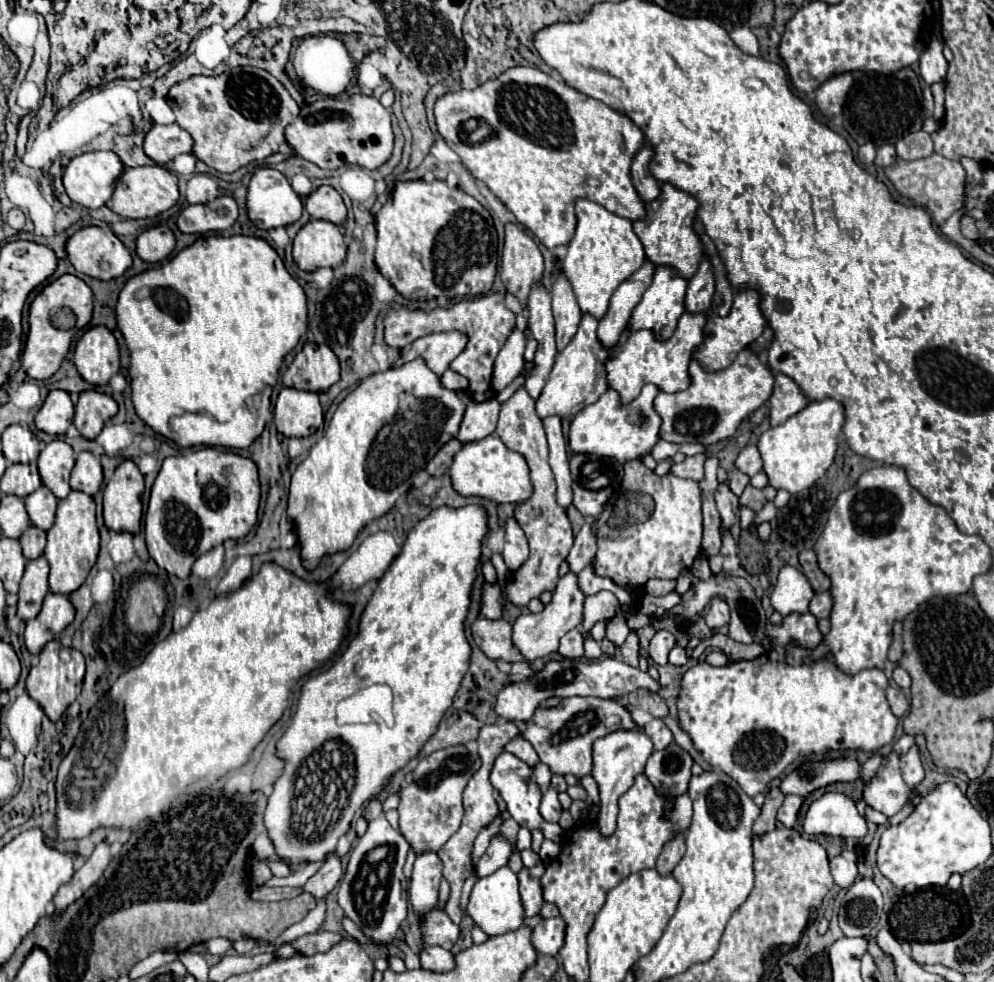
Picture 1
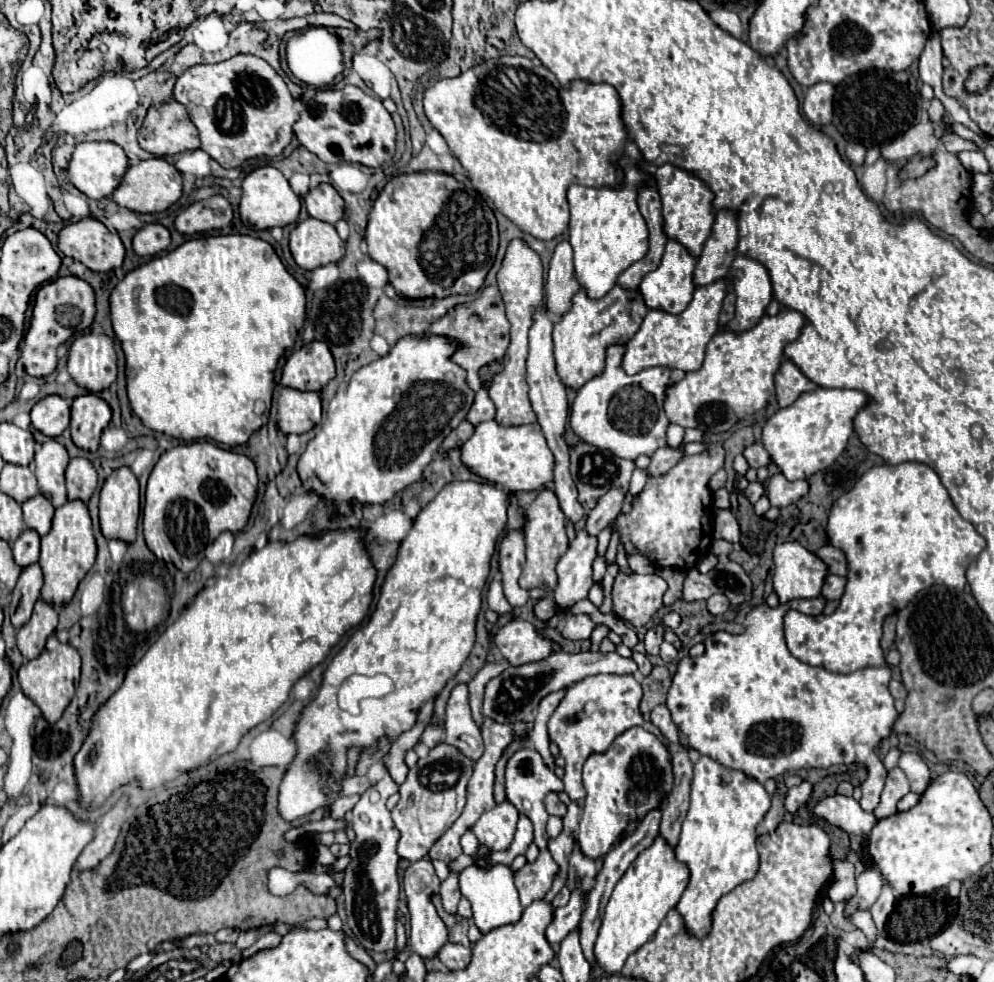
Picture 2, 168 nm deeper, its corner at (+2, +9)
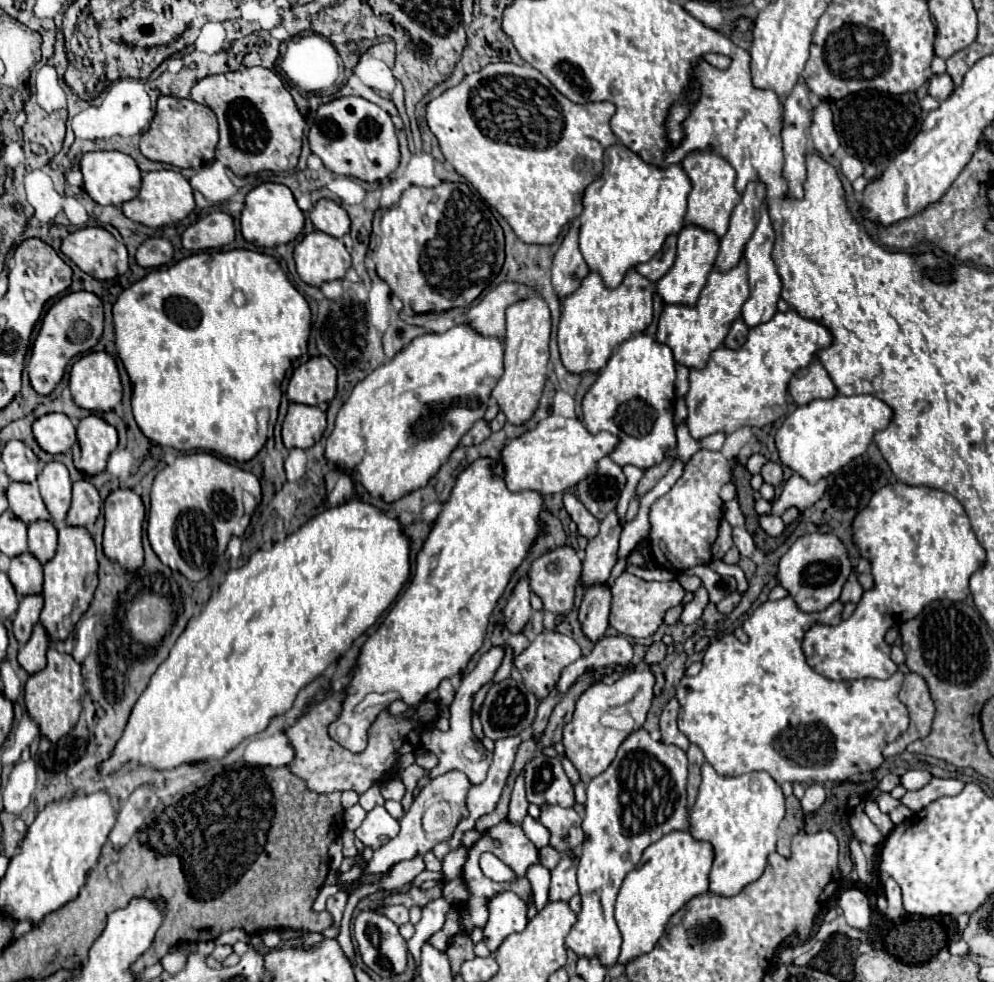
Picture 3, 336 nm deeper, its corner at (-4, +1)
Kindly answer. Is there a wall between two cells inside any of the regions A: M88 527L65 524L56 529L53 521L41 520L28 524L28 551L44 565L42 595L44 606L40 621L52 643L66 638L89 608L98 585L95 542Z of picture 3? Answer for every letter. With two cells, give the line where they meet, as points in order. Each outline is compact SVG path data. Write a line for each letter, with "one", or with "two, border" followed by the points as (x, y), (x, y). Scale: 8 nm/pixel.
A: two, border (58, 529), (55, 552), (44, 565)

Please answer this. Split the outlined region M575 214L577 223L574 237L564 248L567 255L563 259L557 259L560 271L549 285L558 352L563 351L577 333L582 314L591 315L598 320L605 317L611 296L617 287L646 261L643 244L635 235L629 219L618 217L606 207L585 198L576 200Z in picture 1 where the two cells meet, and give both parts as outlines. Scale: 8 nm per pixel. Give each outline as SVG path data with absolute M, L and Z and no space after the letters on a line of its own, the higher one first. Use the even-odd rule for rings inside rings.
M585 198L576 200L575 214L574 237L564 248L567 255L563 259L559 257L557 265L573 289L581 314L601 320L609 310L611 296L617 287L642 267L646 255L629 219L618 217L606 207Z
M560 273L549 285L552 297L552 313L556 329L556 349L563 351L581 324L582 314L569 281Z

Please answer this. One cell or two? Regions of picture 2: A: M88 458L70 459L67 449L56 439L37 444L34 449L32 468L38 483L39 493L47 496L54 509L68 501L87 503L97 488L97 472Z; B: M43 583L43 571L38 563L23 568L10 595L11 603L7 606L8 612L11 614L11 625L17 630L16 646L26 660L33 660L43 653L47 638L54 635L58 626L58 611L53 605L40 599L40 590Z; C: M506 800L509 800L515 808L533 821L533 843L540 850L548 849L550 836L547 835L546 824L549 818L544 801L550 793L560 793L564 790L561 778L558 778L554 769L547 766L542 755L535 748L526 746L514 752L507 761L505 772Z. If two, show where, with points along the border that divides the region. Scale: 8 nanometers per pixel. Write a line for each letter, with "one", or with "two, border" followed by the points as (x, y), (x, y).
A: two, border (70, 459), (64, 472), (65, 491), (68, 500)
B: two, border (39, 598), (35, 602), (28, 620), (17, 630)
C: one

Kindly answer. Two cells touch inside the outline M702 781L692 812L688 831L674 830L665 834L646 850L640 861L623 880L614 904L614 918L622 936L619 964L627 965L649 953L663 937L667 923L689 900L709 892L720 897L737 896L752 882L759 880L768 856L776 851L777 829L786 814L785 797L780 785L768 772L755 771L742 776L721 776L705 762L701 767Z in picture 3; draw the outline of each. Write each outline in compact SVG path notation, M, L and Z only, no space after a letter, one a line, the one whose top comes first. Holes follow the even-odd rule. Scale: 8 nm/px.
M705 762L701 767L701 777L697 798L690 812L688 831L695 840L707 842L713 847L708 892L720 897L737 896L746 886L759 880L765 871L768 856L776 851L777 829L786 814L785 797L780 785L765 771L736 777L721 776L711 764Z
M674 830L646 850L623 880L614 904L614 918L622 936L619 964L627 965L649 953L663 937L667 923L689 900L705 894L714 852L711 844L698 841L689 831Z

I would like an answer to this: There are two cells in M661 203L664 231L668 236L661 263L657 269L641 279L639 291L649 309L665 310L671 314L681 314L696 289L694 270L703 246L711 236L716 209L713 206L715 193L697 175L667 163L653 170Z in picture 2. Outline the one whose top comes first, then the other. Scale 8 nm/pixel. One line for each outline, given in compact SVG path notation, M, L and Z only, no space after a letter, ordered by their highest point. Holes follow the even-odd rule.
M671 163L653 170L653 177L661 198L664 231L668 239L681 242L693 256L698 257L711 236L715 222L716 209L713 206L715 193L697 175Z
M668 239L661 263L657 269L652 270L641 279L638 287L648 308L665 310L671 314L681 314L693 299L696 289L694 270L697 262L698 257L693 256L681 242Z

